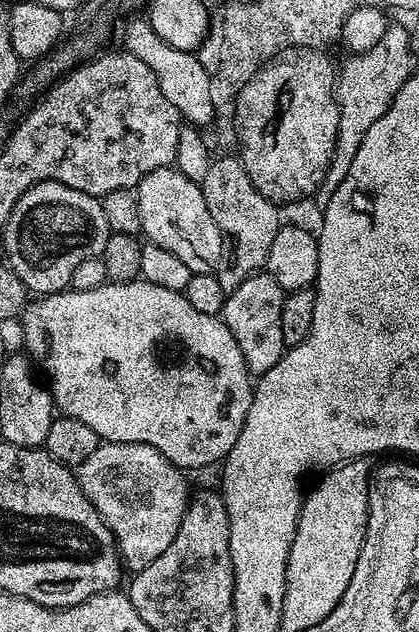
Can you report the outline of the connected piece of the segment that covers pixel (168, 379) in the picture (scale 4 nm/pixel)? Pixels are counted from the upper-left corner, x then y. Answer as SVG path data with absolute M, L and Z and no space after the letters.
M140 278L129 280L126 284L107 282L103 286L95 286L93 290L66 290L64 292L51 292L34 300L37 301L35 301L34 304L32 301L32 303L26 307L19 320L19 325L21 324L21 332L25 335L26 349L24 348L24 351L42 373L45 371L46 374L49 375L49 380L47 379L49 394L53 397L54 405L56 405L64 415L79 418L79 422L84 422L87 426L91 426L91 430L95 430L95 434L102 441L111 444L146 444L147 446L151 446L155 450L159 450L159 454L163 454L163 458L167 458L172 462L172 464L174 464L174 466L176 466L176 468L182 470L190 470L189 468L205 468L208 464L214 464L214 466L217 466L224 461L225 456L231 450L231 446L235 446L235 438L239 438L239 430L243 430L243 422L247 418L247 410L253 401L253 389L255 384L251 379L249 368L245 365L243 354L239 350L239 342L235 342L235 338L231 334L231 330L227 330L227 326L220 316L203 314L199 310L195 310L195 306L191 306L191 302L187 302L187 298L184 294L176 292L175 290L163 290L163 286L155 286L151 282L147 282Z

